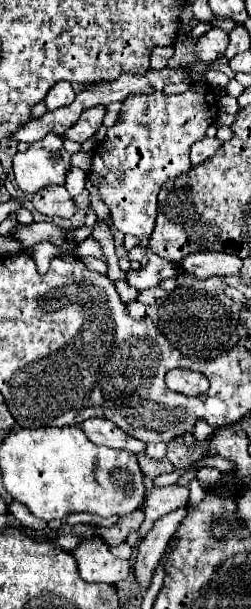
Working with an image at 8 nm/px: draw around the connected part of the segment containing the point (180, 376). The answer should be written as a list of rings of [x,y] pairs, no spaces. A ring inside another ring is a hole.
[[[171,369],[165,375],[165,383],[171,391],[179,391],[183,395],[201,395],[209,389],[207,377],[191,369]]]

